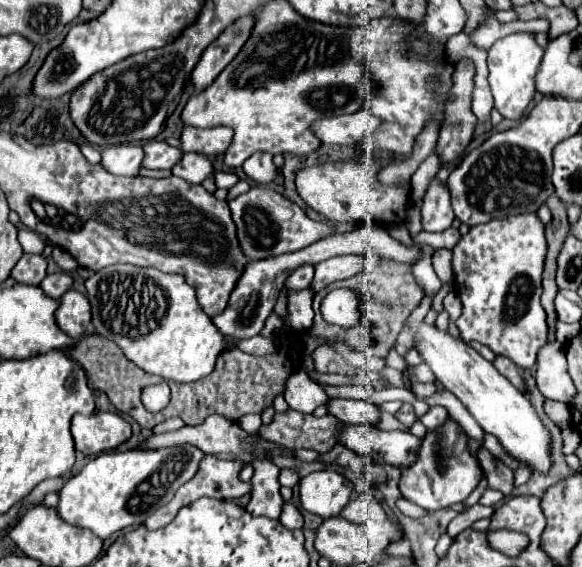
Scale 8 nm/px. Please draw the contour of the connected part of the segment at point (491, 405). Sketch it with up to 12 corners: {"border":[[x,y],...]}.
{"border":[[418,327],[436,379],[512,457],[552,471],[530,399],[464,341]]}

